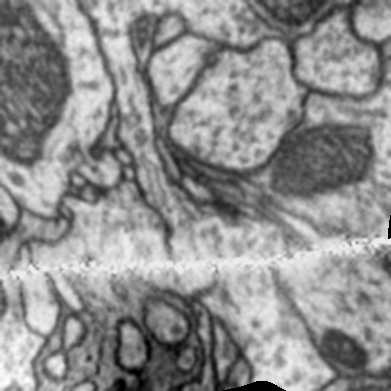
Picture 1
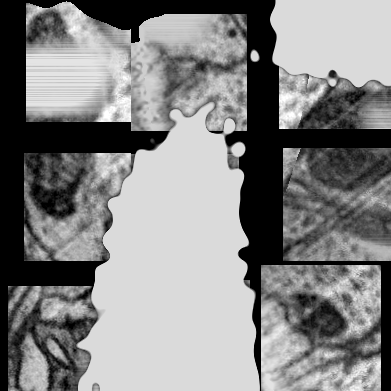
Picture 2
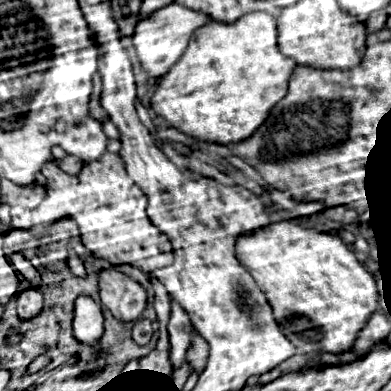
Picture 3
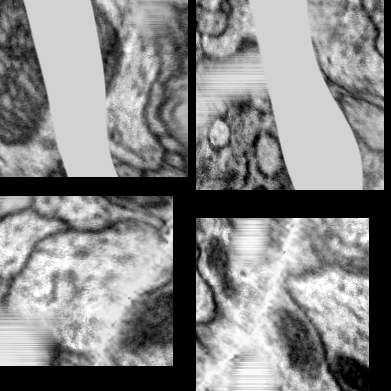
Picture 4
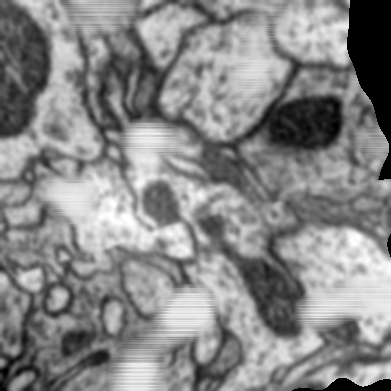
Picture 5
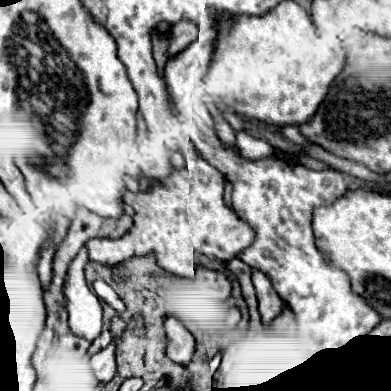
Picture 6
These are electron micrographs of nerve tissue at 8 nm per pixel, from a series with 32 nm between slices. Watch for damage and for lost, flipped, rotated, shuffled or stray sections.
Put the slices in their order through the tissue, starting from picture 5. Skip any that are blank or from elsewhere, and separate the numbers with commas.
5, 4, 3, 1, 6, 2

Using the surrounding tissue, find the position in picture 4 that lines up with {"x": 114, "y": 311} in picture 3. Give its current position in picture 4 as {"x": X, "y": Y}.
{"x": 369, "y": 139}

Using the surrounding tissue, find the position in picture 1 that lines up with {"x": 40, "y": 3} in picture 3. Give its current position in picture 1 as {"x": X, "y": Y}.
{"x": 56, "y": 33}

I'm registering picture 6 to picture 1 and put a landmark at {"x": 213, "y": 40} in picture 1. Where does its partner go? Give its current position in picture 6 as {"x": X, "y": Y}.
{"x": 231, "y": 9}

